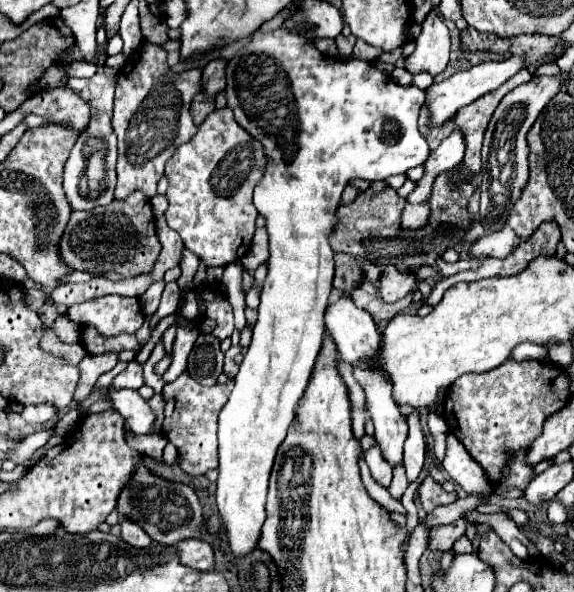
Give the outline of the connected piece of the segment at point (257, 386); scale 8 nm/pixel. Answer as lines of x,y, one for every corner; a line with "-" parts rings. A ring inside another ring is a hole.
288,27
254,31
250,35
250,43
226,63
224,93
236,121
264,145
268,157
264,177
254,189
254,207
266,219
270,237
268,273
262,285
252,343
240,363
232,395
220,411
218,421
220,475
216,481
216,505
226,527
230,553
234,557
244,557
250,555
260,541
260,531
266,521
264,507
274,457
294,421
296,405
304,395
314,361
324,343
324,309
334,279
334,251
328,237
338,225
336,209
342,191
348,187
350,179
362,177
382,181
390,175
406,173
410,167
424,165
430,149
416,125
418,111
424,103
422,89
414,85
398,85
388,73
382,73
372,63
326,57
314,47
312,39
292,33

